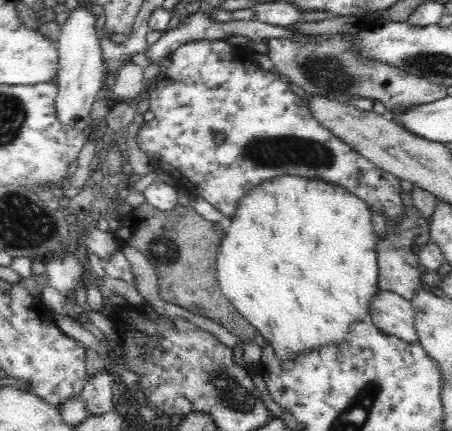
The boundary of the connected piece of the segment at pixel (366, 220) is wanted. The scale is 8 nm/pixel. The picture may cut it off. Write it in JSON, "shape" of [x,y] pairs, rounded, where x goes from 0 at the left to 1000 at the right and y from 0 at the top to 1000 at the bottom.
{"shape":[[[648,406],[580,422],[529,469],[511,531],[482,571],[482,661],[529,731],[600,800],[622,847],[692,810],[768,794],[777,756],[819,729],[821,698],[841,675],[823,494],[750,429]]]}

